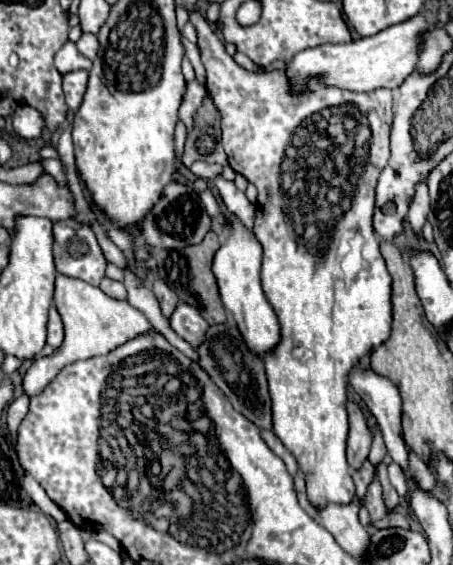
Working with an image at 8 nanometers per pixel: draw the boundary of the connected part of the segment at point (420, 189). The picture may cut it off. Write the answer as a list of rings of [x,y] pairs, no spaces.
[[[423,180],[423,182],[417,182],[415,186],[415,196],[407,214],[415,232],[421,232],[427,214],[429,214],[429,190],[427,190],[427,180]]]

